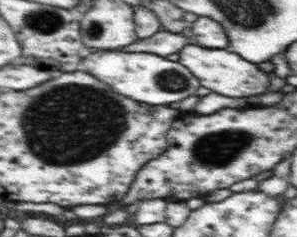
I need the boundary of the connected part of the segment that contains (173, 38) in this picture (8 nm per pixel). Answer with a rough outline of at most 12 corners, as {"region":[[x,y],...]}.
{"region":[[162,29],[138,38],[122,49],[129,53],[153,53],[166,58],[194,37]]}

